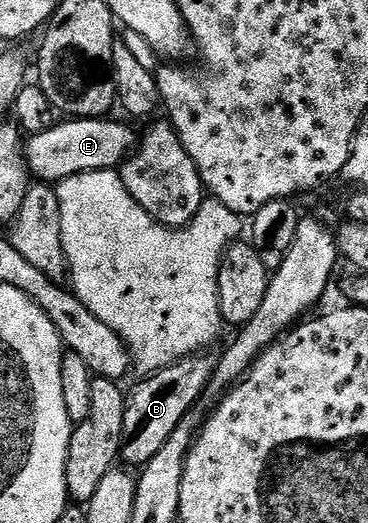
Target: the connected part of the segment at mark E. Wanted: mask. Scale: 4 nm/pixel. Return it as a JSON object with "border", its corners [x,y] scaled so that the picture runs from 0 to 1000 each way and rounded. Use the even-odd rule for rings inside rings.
{"border":[[[280,224],[272,228],[207,228],[182,226],[147,237],[141,247],[130,247],[106,258],[84,258],[68,268],[65,287],[71,291],[71,317],[82,323],[82,333],[95,344],[155,354],[171,342],[239,331],[242,327],[307,327],[329,321],[332,310],[370,279],[370,250],[353,243],[340,243],[332,235],[318,235],[310,224]]]}

